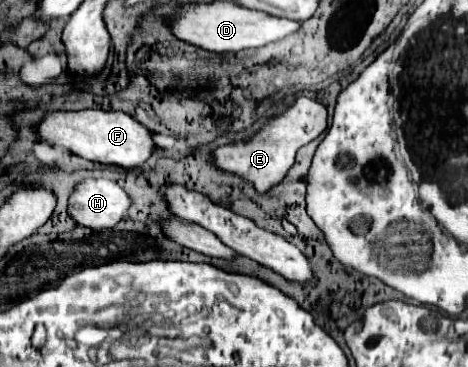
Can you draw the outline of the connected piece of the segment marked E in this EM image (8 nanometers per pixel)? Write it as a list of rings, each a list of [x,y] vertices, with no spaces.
[[[298,95],[282,115],[268,119],[268,123],[248,141],[238,141],[234,145],[214,149],[210,161],[216,169],[234,173],[240,179],[252,183],[256,193],[266,193],[286,177],[288,169],[294,165],[296,151],[308,145],[326,129],[326,117],[326,107],[322,103],[308,95]]]

